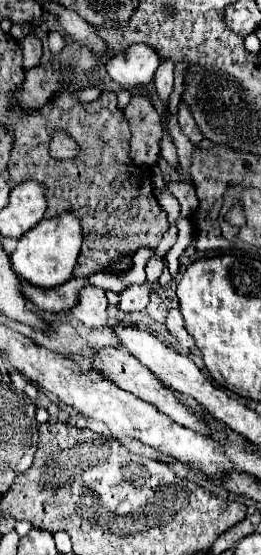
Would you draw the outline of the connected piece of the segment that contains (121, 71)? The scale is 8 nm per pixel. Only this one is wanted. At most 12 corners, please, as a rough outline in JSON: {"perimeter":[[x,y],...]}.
{"perimeter":[[149,44],[107,54],[105,70],[123,88],[147,88],[159,66]]}

